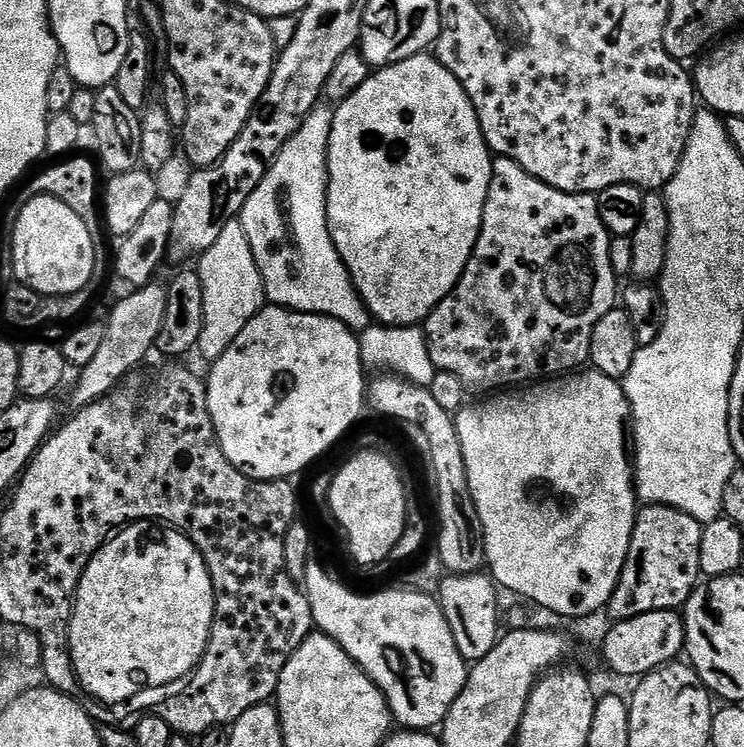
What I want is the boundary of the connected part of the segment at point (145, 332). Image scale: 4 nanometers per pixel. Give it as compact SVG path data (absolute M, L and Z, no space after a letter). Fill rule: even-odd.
M163 283L144 284L141 288L132 288L129 296L124 296L112 308L104 324L104 333L99 349L91 362L79 369L76 385L72 388L73 409L90 406L95 400L102 399L109 392L116 391L129 379L128 376L156 346L158 330L162 330L162 318L166 318L167 287Z

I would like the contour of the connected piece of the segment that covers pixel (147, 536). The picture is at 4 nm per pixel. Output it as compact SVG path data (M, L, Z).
M137 522L119 529L90 558L76 591L68 641L77 685L85 688L93 701L117 706L134 699L143 688L183 681L195 672L208 648L215 613L216 591L206 562L179 528Z

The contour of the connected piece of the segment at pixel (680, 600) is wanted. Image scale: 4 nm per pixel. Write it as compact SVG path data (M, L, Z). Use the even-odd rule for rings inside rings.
M665 504L641 507L636 514L636 525L620 581L608 599L607 615L618 621L629 620L638 614L683 609L692 589L702 580L700 547L703 533L704 525L682 510Z

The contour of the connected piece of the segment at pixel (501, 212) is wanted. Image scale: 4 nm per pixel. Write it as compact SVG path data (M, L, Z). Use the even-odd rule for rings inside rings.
M496 156L492 161L492 177L490 190L486 194L486 206L482 214L482 226L478 234L478 242L470 254L470 262L466 262L466 270L456 284L456 288L447 298L428 315L422 329L427 336L430 358L433 366L441 373L449 372L457 376L464 384L472 388L492 388L488 390L504 390L509 386L524 386L541 378L556 378L561 374L571 373L589 363L590 338L594 334L594 326L602 322L602 318L611 308L617 307L618 277L614 274L614 266L610 266L610 246L612 236L606 230L602 218L598 214L598 202L595 195L563 192L538 178L534 178L518 162L505 156Z

